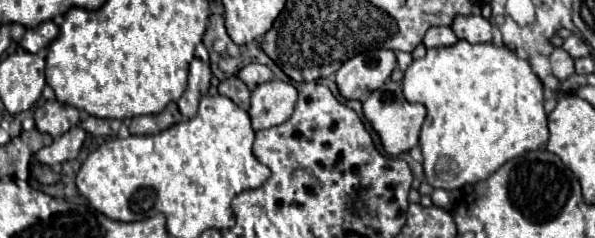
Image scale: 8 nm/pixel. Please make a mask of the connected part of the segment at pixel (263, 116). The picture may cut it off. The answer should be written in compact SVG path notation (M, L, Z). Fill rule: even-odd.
M272 79L256 87L252 91L252 107L248 111L254 131L270 129L284 123L292 115L296 99L296 87L280 79Z

